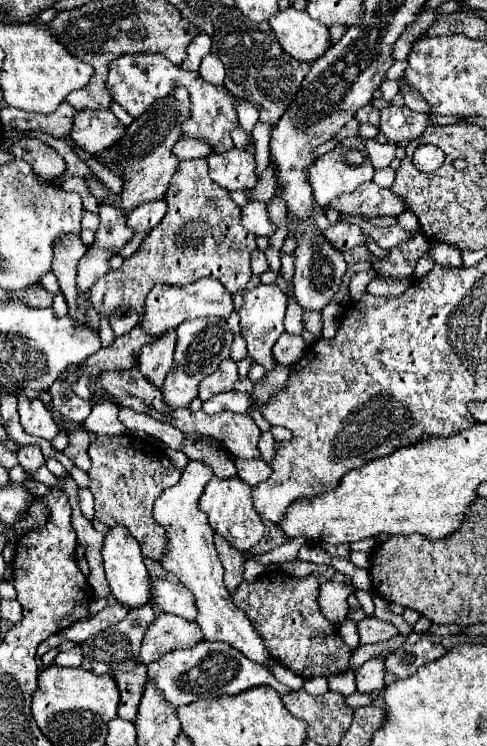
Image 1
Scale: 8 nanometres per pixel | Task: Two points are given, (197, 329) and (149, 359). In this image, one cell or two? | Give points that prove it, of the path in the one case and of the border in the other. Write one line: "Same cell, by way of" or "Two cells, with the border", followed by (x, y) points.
Two cells, with the border (161, 389), (163, 388), (163, 383), (166, 379), (166, 376), (168, 375), (168, 372), (172, 369), (173, 366), (173, 355), (177, 340), (175, 329)

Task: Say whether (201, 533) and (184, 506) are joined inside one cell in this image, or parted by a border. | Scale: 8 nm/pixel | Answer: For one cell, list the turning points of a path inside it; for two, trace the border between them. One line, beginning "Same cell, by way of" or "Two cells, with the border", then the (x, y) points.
Same cell, by way of (188, 521)

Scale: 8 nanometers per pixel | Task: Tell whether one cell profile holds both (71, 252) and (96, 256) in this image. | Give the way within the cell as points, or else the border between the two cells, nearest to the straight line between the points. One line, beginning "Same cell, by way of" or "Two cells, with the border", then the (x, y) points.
Two cells, with the border (85, 313), (79, 307), (79, 289), (77, 289), (77, 267), (79, 266), (79, 261), (82, 259), (82, 256), (84, 256), (87, 250)

